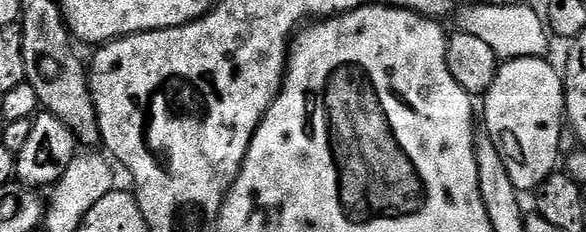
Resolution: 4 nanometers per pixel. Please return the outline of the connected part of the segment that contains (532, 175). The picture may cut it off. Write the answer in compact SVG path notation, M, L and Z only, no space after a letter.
M521 57L520 59L506 60L500 66L493 85L487 94L482 96L483 119L487 122L485 134L497 145L497 153L501 153L501 161L505 161L505 170L513 185L520 193L531 193L541 186L550 175L556 174L561 163L559 142L561 133L565 129L565 112L567 109L567 93L565 79L546 58Z

